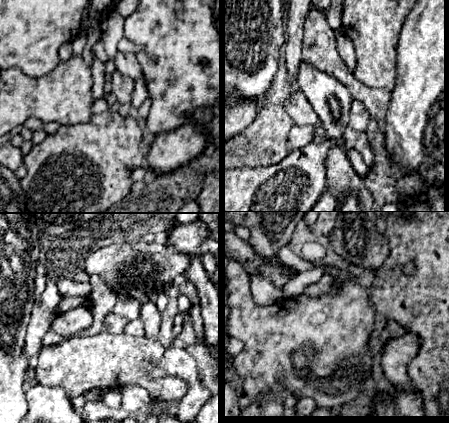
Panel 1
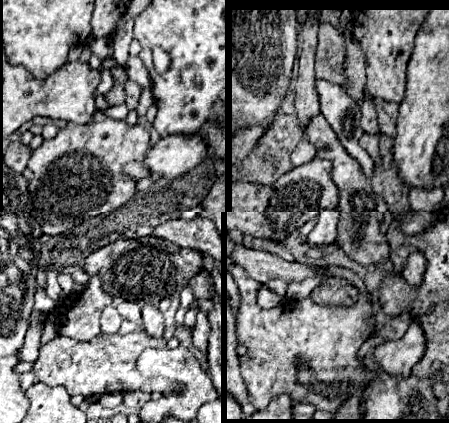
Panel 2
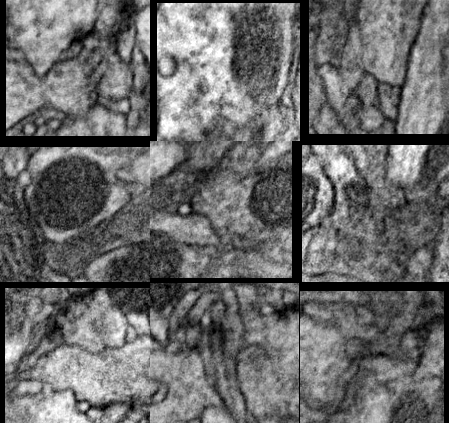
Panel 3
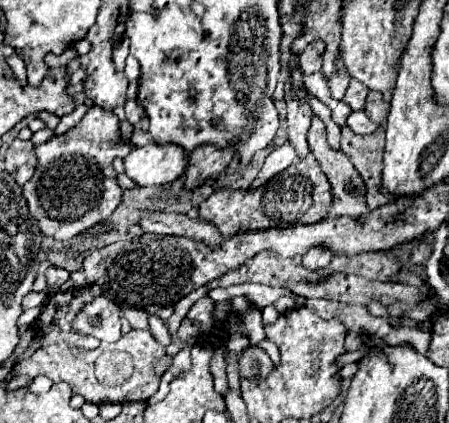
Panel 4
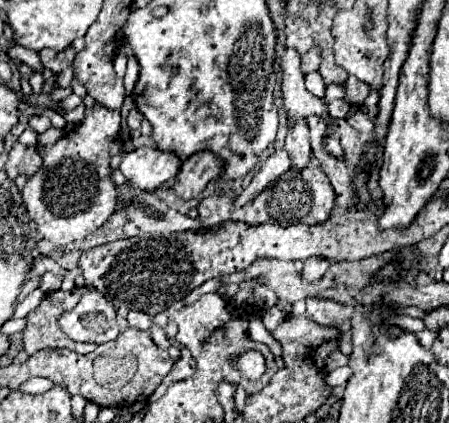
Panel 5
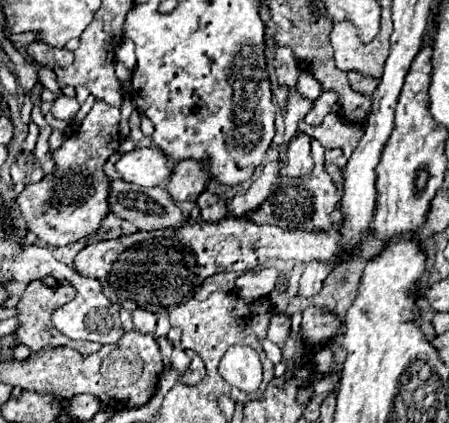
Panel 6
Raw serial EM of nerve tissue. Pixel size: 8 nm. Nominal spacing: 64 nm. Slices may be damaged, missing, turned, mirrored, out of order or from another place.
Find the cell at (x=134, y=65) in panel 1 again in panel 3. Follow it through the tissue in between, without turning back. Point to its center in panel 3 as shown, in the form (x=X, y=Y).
(x=141, y=79)

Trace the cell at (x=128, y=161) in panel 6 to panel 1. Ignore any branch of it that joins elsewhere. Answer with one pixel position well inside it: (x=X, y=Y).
(x=170, y=152)

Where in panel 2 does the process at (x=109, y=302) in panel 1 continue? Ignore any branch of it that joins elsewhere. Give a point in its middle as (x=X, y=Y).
(x=80, y=320)

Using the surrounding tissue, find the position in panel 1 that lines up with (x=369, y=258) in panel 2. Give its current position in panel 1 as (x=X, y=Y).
(x=366, y=256)

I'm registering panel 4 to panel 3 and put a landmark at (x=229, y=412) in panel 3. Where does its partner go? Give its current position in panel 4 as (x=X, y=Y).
(x=230, y=411)

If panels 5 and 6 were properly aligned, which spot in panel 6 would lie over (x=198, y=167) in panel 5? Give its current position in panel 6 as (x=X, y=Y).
(x=198, y=165)

